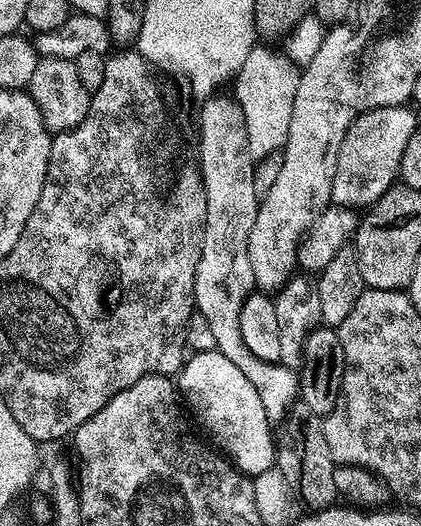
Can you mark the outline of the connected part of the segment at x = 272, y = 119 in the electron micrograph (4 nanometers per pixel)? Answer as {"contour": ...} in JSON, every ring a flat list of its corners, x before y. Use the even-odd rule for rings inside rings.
{"contour":[[255,44,247,54,237,75,234,75,233,85,235,91,233,97,239,103,244,114,244,122,247,124,248,150,251,158,260,160,275,150,280,151,286,142,287,132,290,131,291,113,294,108,295,93,301,79,302,69,284,53,273,51,265,44]]}

